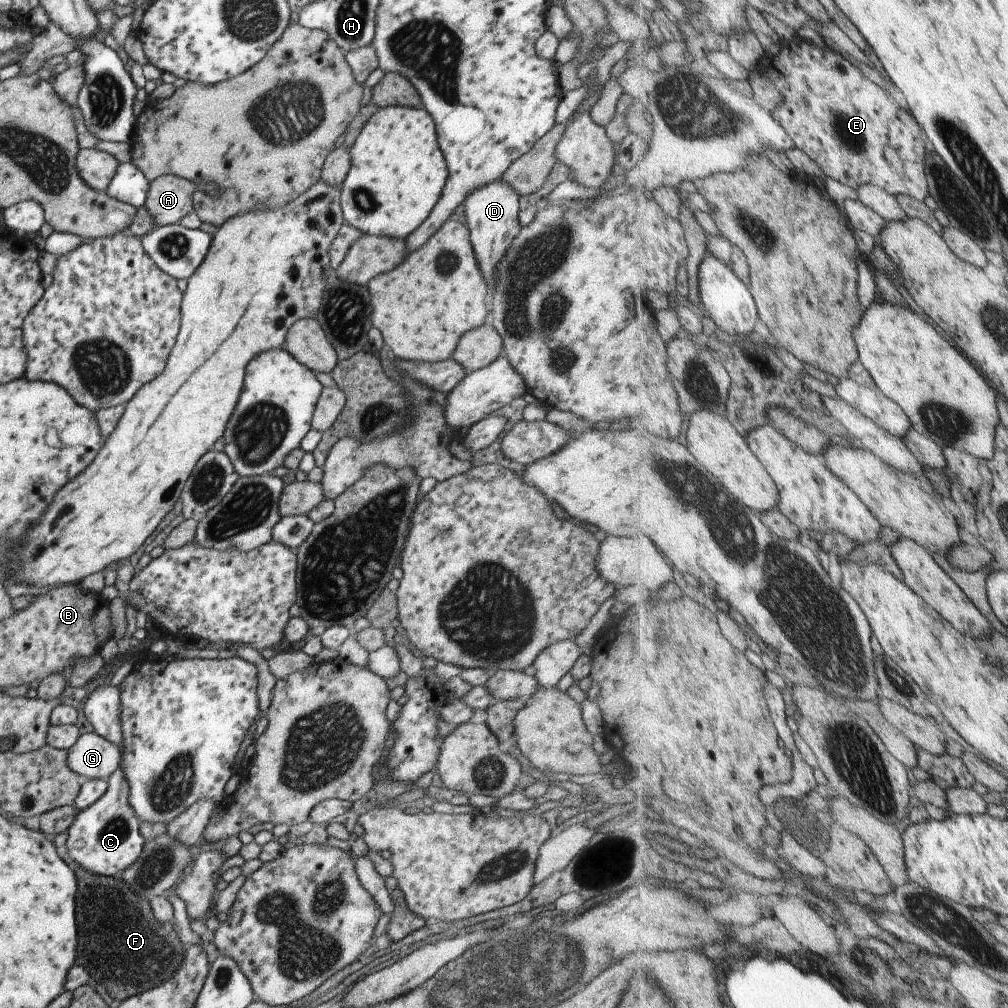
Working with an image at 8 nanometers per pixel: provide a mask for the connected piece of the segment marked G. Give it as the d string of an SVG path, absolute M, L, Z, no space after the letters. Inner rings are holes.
M94 731L82 732L66 755L67 768L84 780L106 780L120 763L119 748Z

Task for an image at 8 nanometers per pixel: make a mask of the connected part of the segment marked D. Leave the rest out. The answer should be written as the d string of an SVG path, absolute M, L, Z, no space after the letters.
M497 178L495 182L485 184L479 190L473 190L461 204L464 206L465 226L470 235L475 260L477 260L477 266L483 274L483 280L489 291L493 282L496 282L495 270L498 268L495 266L499 264L505 250L509 249L511 240L521 229L517 218L518 195L517 192L513 192L513 188L509 184L503 182L503 178Z

